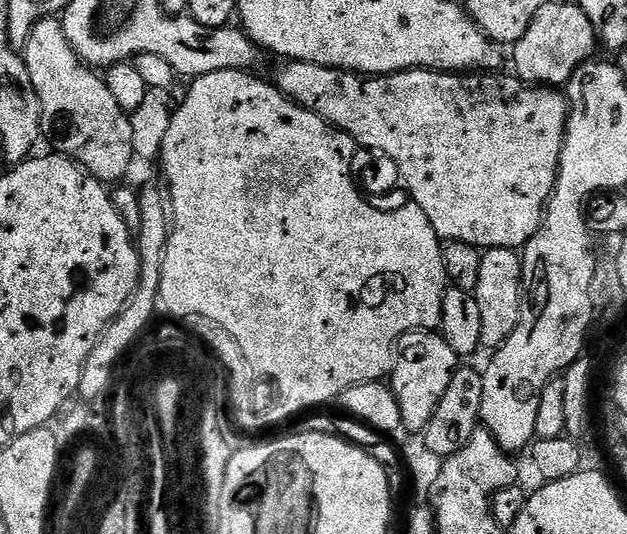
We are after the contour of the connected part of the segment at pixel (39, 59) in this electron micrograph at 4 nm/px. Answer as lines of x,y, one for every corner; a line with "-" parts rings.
61,19
42,20
30,31
24,49
24,59
28,66
28,74
32,78
32,86
36,86
36,94
40,98
42,136
54,147
51,149
55,153
69,156
81,168
92,173
97,180
121,181
125,177
122,175
129,170
130,163
135,163
136,160
132,146
130,116
124,110
120,110
120,105
116,103
116,98
112,98
112,90
108,90
105,79
74,53
74,48
68,42
66,32
62,28

